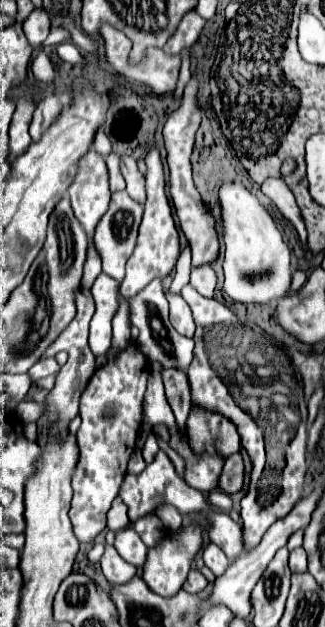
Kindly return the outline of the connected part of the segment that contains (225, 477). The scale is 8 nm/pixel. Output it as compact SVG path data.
M236 452L225 461L218 479L218 489L232 495L232 493L242 489L242 483L244 483L243 458L239 452Z

